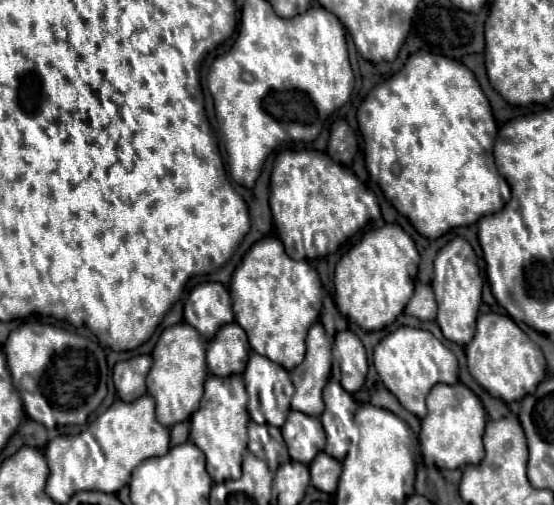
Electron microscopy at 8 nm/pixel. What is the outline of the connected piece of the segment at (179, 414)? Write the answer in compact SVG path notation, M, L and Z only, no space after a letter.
M178 323L162 331L154 351L152 369L146 377L148 393L156 401L156 419L166 427L188 421L202 399L202 385L206 379L206 347L202 335L188 323Z

